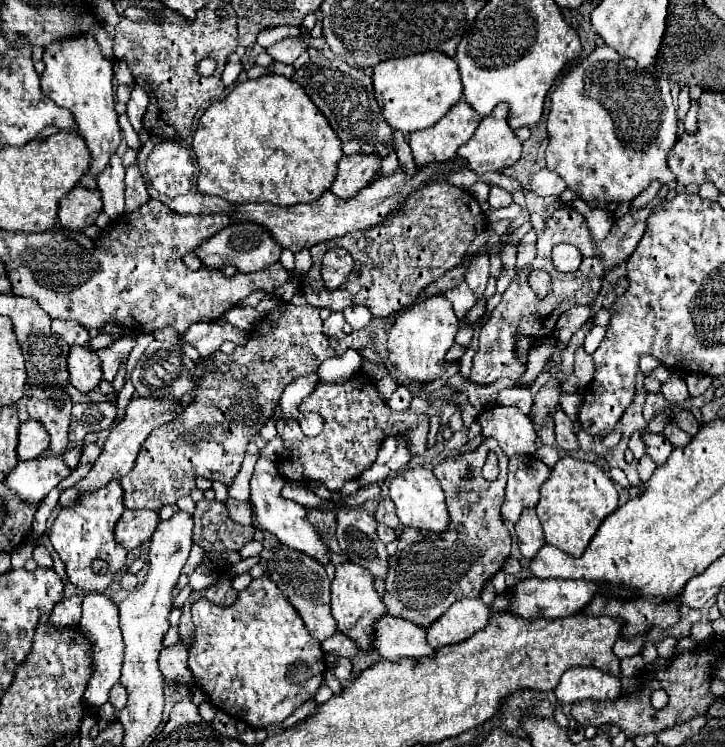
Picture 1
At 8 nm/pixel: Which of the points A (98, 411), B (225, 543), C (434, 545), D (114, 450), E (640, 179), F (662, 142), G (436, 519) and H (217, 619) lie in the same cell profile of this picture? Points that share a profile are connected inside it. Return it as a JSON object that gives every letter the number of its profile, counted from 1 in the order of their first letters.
{"A":1,"B":2,"C":3,"D":4,"E":5,"F":5,"G":6,"H":7}

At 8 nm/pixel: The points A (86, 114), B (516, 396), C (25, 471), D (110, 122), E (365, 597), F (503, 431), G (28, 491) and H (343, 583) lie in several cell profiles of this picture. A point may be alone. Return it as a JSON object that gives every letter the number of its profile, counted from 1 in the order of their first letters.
{"A":1,"B":2,"C":3,"D":1,"E":4,"F":5,"G":3,"H":4}

